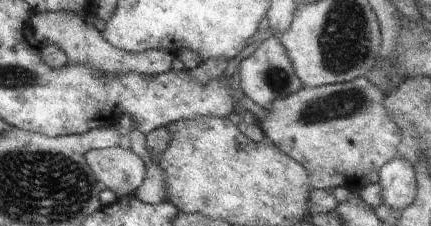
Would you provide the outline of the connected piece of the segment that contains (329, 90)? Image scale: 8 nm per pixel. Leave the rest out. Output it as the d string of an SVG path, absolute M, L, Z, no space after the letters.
M367 77L313 88L303 87L291 96L275 100L267 116L259 119L258 126L275 148L307 170L309 188L332 191L343 187L360 192L369 184L378 184L381 167L399 155L397 146L403 138L403 132L385 110L383 100L386 95L375 84L371 84Z

